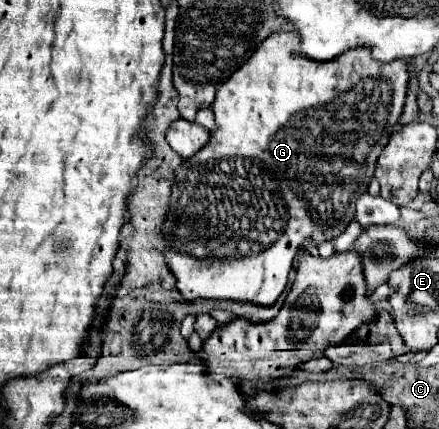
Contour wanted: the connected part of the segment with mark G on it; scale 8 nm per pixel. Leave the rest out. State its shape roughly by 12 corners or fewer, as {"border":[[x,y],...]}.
{"border":[[279,31],[175,171],[187,301],[273,305],[339,237],[409,61]]}

